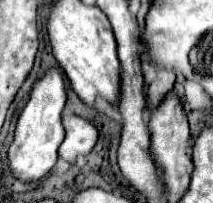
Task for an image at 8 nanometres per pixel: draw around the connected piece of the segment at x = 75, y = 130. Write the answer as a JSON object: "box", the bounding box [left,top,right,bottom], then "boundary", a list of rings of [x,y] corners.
{"box":[58,115,98,163],"boundary":[[[64,115],[62,123],[66,129],[66,137],[60,145],[58,155],[68,163],[76,163],[78,157],[88,155],[94,149],[98,141],[98,129],[78,115]]]}

